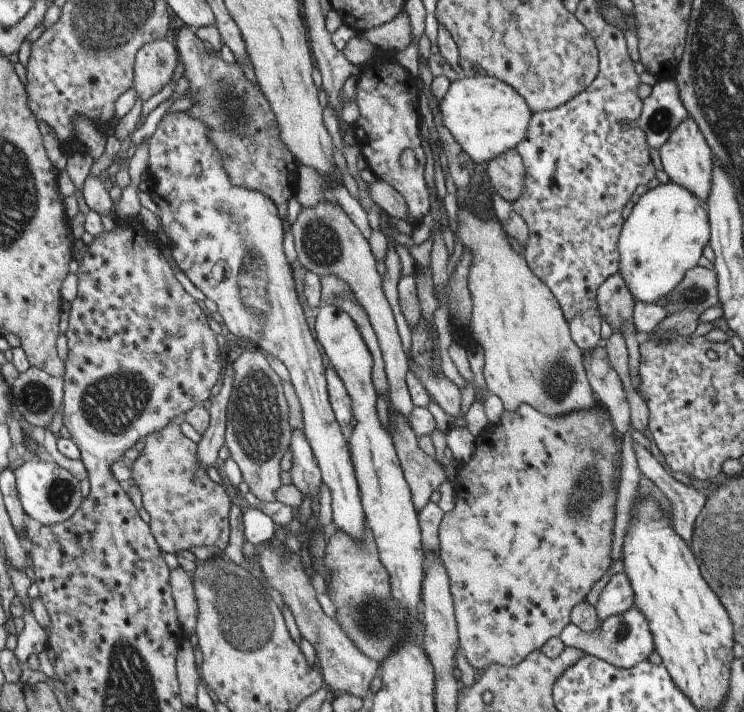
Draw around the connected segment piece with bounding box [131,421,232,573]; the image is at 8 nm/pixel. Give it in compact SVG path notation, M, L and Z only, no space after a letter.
M172 421L146 437L146 445L140 456L133 461L131 477L142 492L143 507L150 514L149 526L162 552L177 555L179 566L191 573L196 570L198 560L188 549L193 547L220 548L225 550L229 542L231 504L228 494L220 484L213 482L198 464L197 444L190 440L180 428L179 421Z

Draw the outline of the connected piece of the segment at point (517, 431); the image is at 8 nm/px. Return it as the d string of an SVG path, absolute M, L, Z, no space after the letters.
M594 400L590 410L576 410L566 416L546 416L530 404L520 404L516 412L504 410L500 425L489 425L485 432L475 437L474 454L458 465L455 481L455 507L443 517L439 526L440 556L450 578L450 592L457 622L458 640L464 656L477 670L481 671L490 664L500 664L512 668L518 666L532 651L538 651L550 640L558 638L570 622L572 608L584 602L592 586L604 576L612 564L611 550L614 540L614 518L616 500L620 485L622 467L622 438L614 436L614 422L608 408L599 400Z

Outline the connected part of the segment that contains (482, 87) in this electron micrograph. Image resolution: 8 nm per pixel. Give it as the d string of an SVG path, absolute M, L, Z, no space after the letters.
M464 77L450 83L448 92L440 100L442 124L448 128L460 148L474 162L489 162L502 152L518 146L532 120L533 111L528 102L506 82L494 77Z

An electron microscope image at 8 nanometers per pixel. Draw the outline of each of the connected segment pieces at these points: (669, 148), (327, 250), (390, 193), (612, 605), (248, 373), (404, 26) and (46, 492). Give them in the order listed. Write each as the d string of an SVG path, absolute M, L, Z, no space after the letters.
M688 114L688 118L684 122L680 122L674 132L670 134L670 138L659 148L660 159L663 170L678 186L684 186L688 192L692 192L700 202L706 203L710 190L712 190L712 168L714 168L714 160L712 160L712 150L706 142L706 138L702 136L696 120Z
M333 197L318 202L314 208L302 208L291 226L291 231L294 235L295 250L300 264L320 278L334 274L338 280L346 282L368 315L380 344L388 379L389 424L387 429L392 432L396 412L406 416L406 420L410 422L410 414L415 404L412 402L406 384L406 374L409 371L408 357L402 348L392 309L382 291L382 276L378 274L377 260L372 254L369 240L362 235Z
M382 179L368 186L368 196L374 204L378 204L390 217L408 220L408 206L404 196L391 184Z
M626 572L614 574L598 598L595 606L598 620L606 620L608 617L620 615L625 610L634 606L634 590L630 586L630 580Z
M245 350L234 361L234 386L232 387L228 412L226 413L225 445L230 450L229 454L236 460L250 492L259 498L262 503L275 502L274 492L278 488L282 488L280 460L282 460L290 446L291 433L289 406L282 391L280 378L270 366L270 362L266 360L266 353L258 350Z
M402 10L390 22L366 30L362 36L378 49L396 52L406 50L412 42L408 13Z
M26 460L19 467L15 471L16 492L29 518L38 520L42 525L52 526L68 520L82 506L84 498L80 490L80 481L64 467L46 460L40 462Z

